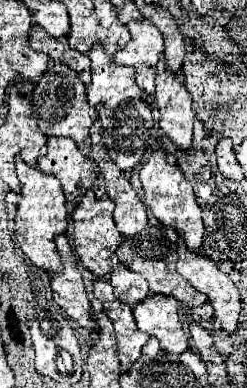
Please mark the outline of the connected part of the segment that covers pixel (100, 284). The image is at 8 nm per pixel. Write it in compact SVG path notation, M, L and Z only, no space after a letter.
M98 277L94 281L94 295L102 303L104 313L110 317L114 323L114 333L116 333L116 345L118 345L118 357L124 363L124 371L140 357L142 345L148 341L148 335L138 331L132 315L132 307L126 303L118 301L112 295L112 285L108 279Z

